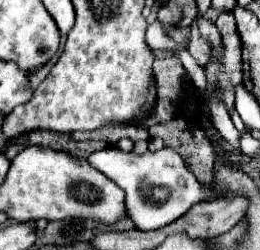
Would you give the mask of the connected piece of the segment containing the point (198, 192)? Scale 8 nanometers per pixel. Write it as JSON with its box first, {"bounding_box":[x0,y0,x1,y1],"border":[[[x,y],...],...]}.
{"bounding_box":[90,146,222,230],"border":[[[108,146],[104,150],[98,150],[98,152],[90,154],[90,166],[94,166],[96,170],[100,170],[104,176],[108,176],[112,182],[116,182],[126,192],[126,216],[134,222],[134,226],[138,230],[156,230],[156,228],[162,228],[162,226],[178,220],[194,204],[198,204],[202,200],[214,200],[214,198],[218,198],[218,194],[222,194],[216,184],[210,184],[210,186],[202,184],[186,168],[184,158],[180,154],[176,154],[174,150],[170,150],[170,148],[162,148],[158,152],[146,152],[146,154],[138,156],[138,154],[124,154],[122,150]]]}

